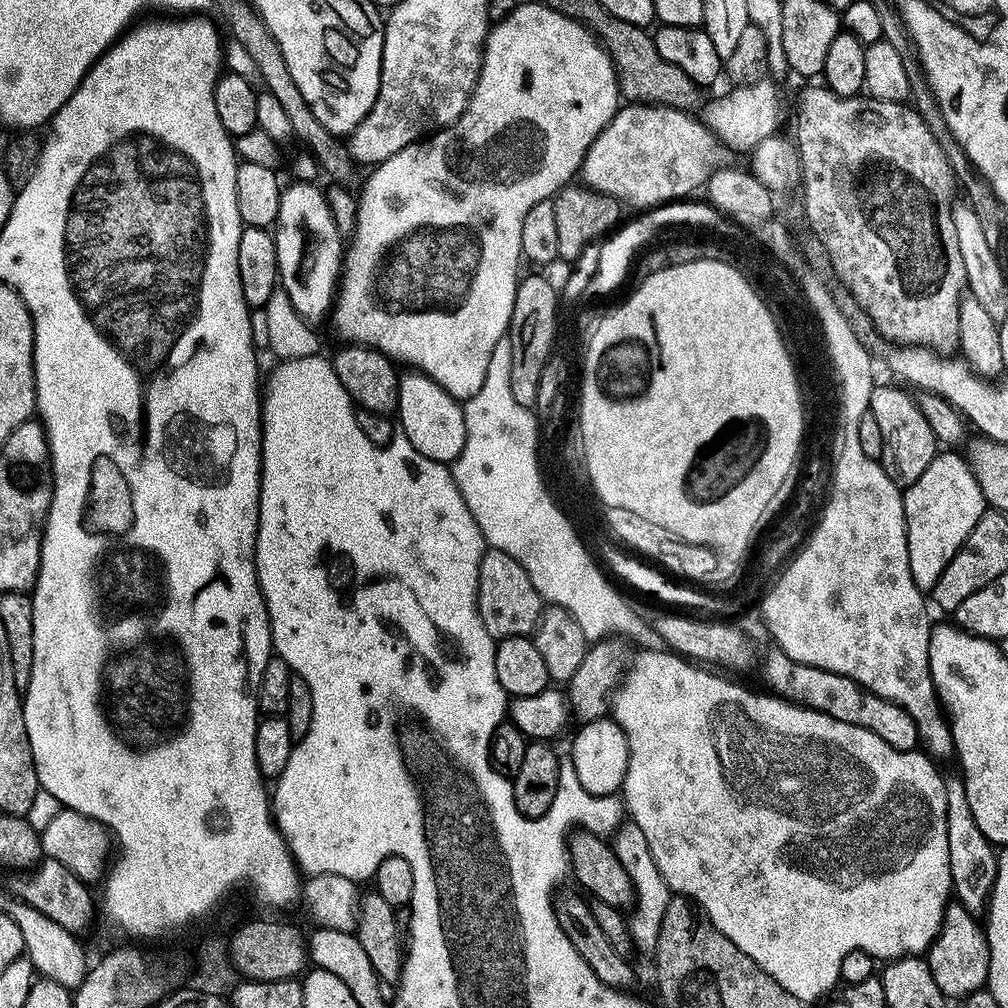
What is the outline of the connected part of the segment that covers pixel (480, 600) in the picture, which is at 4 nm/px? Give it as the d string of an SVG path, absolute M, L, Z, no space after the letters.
M489 547L480 560L476 586L476 609L480 611L480 621L487 624L488 631L501 637L531 637L540 620L540 604L542 597L538 590L534 590L528 571L510 554Z

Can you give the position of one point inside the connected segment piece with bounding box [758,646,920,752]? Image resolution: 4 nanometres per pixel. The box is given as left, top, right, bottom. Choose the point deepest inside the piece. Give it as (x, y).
(828, 692)

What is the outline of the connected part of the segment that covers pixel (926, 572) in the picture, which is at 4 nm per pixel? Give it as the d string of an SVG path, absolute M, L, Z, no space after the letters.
M937 451L936 457L930 462L930 466L926 466L925 472L918 477L918 482L914 482L902 492L910 574L916 585L919 586L920 591L925 594L931 593L932 588L938 582L938 578L942 578L942 570L946 570L950 558L954 558L954 554L958 554L958 550L966 542L970 530L974 530L974 526L978 526L978 518L982 518L982 514L986 511L982 486L974 478L967 459L961 453L959 456L956 452L959 451Z

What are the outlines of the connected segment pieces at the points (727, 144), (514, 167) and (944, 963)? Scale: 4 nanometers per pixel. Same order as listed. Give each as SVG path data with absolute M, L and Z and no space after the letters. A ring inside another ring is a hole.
M765 78L755 84L733 87L733 92L716 96L702 108L702 122L720 139L725 149L751 153L763 140L777 135L780 124L780 92ZM708 104L708 105L707 105Z
M520 2L504 20L493 23L484 40L480 73L463 114L448 128L441 128L439 132L398 150L398 154L375 165L369 171L372 173L369 174L364 189L358 192L356 228L343 249L342 275L335 294L335 305L330 313L330 323L336 327L341 341L367 344L370 348L386 353L393 362L409 364L409 369L424 373L460 402L476 395L486 380L490 354L493 353L494 346L505 339L508 324L512 321L516 285L521 275L522 222L532 206L543 200L552 200L571 181L568 179L575 172L577 175L581 171L584 156L600 137L600 131L612 121L621 104L620 87L616 85L616 71L608 52L600 47L600 42L592 31L577 20L566 18L566 14L558 14L558 10L547 8L543 2Z
M959 902L949 903L944 912L944 921L936 941L926 953L930 966L930 974L934 974L934 982L938 982L938 990L949 998L967 998L971 992L979 992L988 983L990 970L990 950L988 949L988 933L977 917Z

